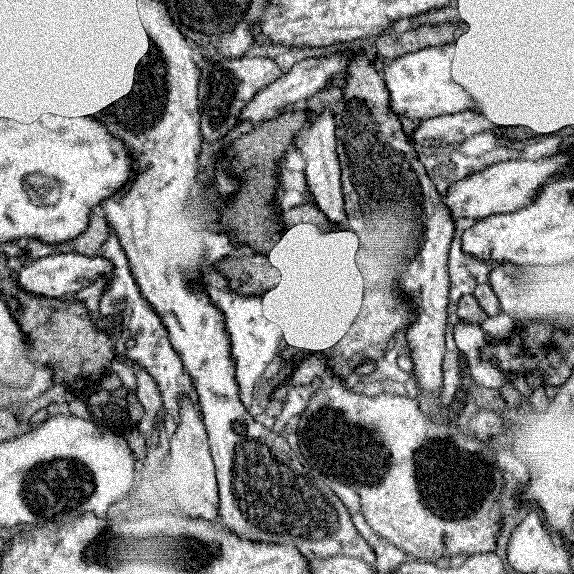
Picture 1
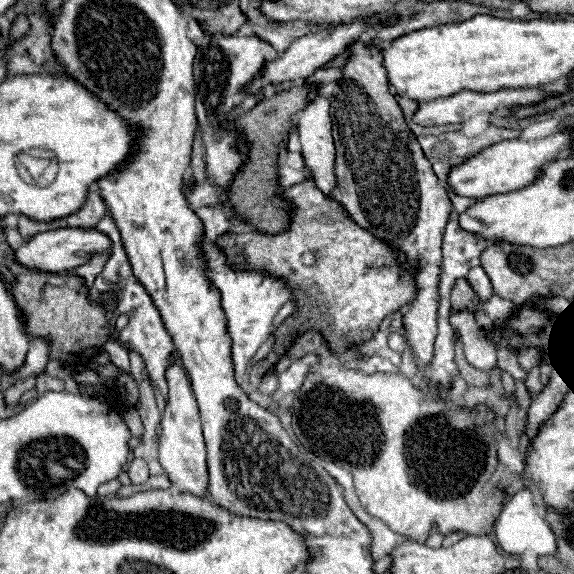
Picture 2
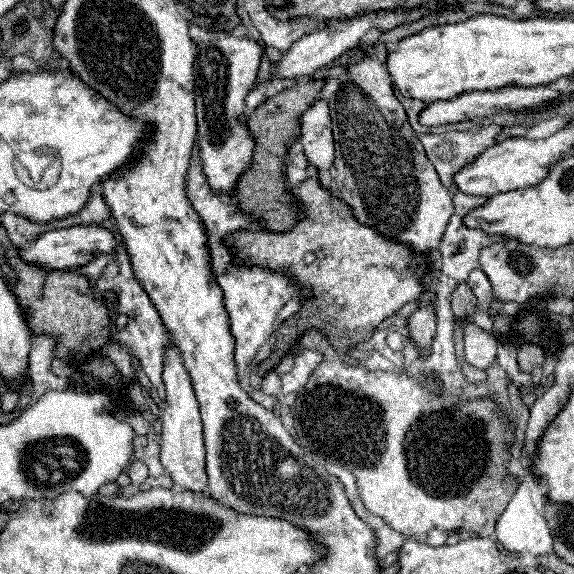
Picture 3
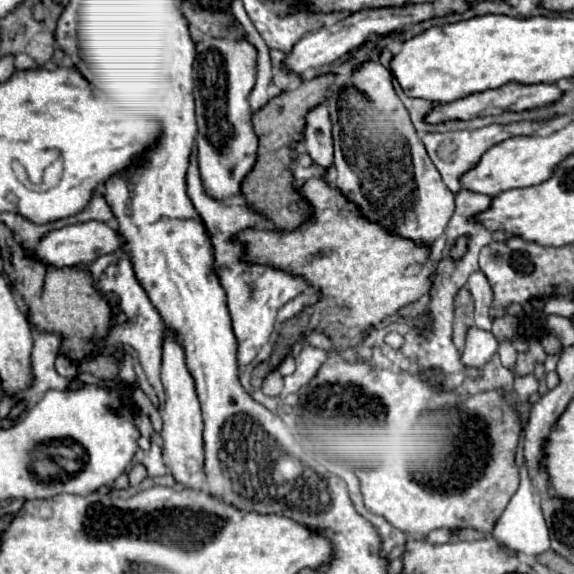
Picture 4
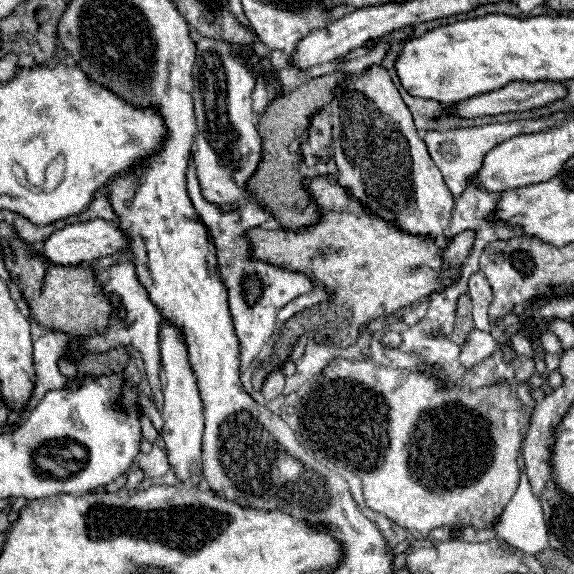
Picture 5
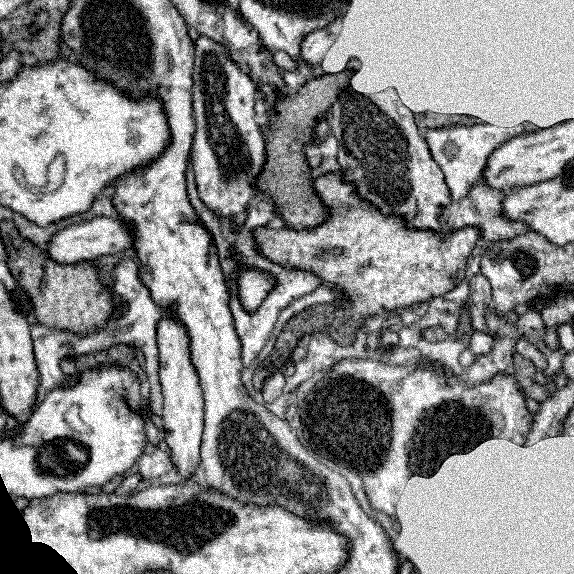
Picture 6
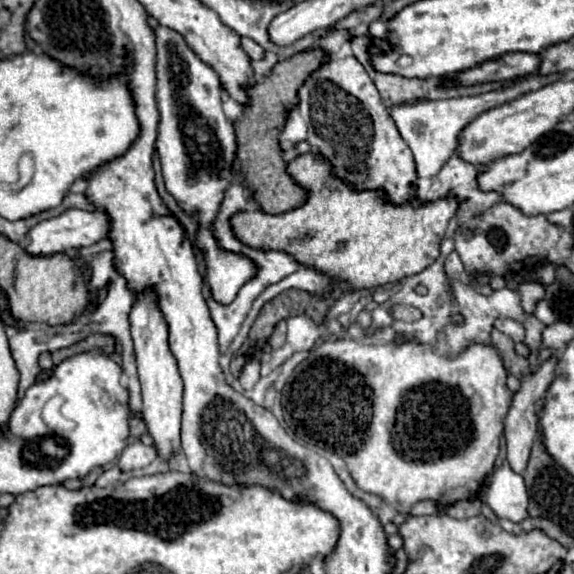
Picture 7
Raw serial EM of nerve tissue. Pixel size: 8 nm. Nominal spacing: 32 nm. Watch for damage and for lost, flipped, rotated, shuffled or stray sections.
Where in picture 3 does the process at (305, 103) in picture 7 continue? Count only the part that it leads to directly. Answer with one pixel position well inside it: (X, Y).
(385, 177)

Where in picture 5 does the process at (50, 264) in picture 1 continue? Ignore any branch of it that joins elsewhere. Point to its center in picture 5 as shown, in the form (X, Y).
(84, 243)

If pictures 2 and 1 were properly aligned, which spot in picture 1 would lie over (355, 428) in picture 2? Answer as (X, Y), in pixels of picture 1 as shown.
(364, 448)

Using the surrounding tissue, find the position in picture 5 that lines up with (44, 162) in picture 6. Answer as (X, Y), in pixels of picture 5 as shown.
(44, 162)

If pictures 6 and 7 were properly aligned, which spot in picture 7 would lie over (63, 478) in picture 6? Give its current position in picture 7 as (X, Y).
(45, 473)

